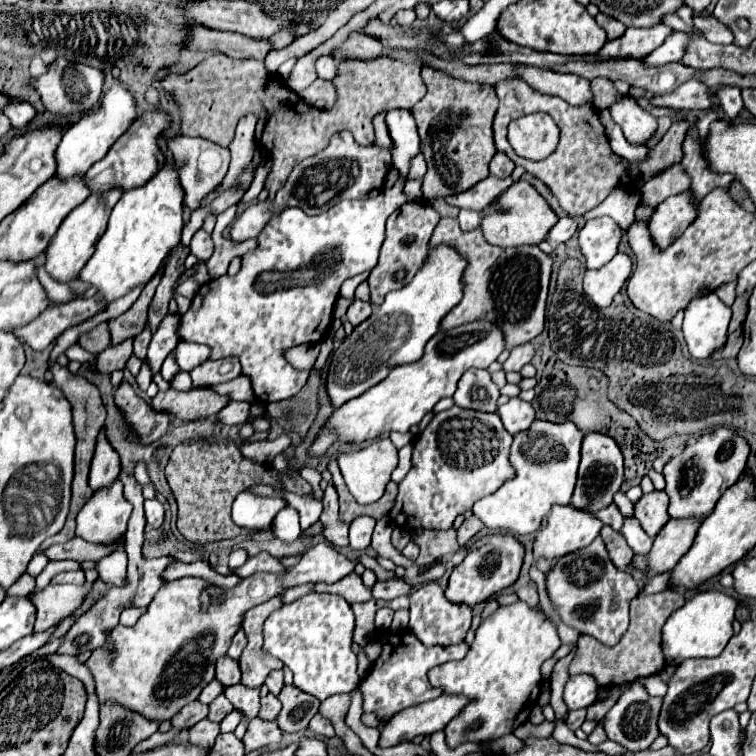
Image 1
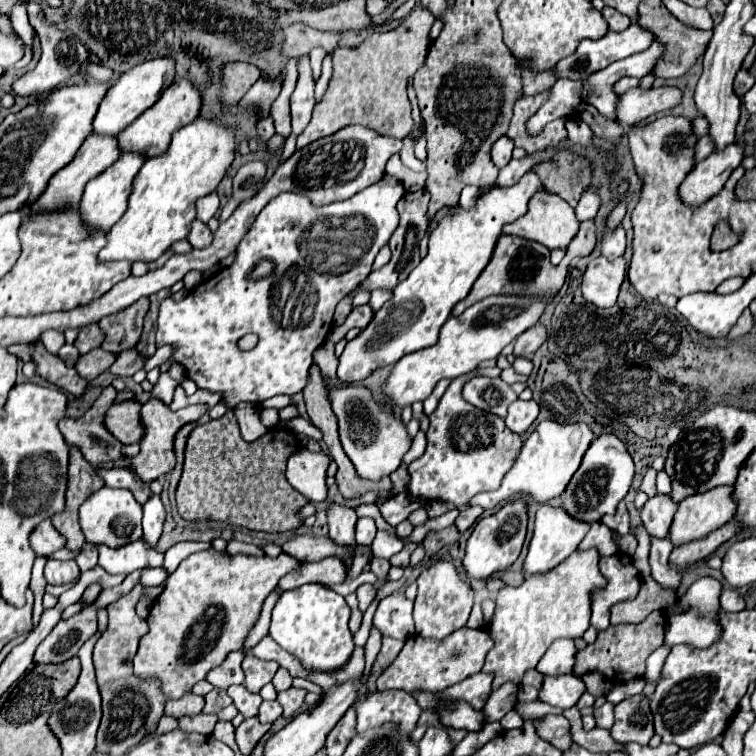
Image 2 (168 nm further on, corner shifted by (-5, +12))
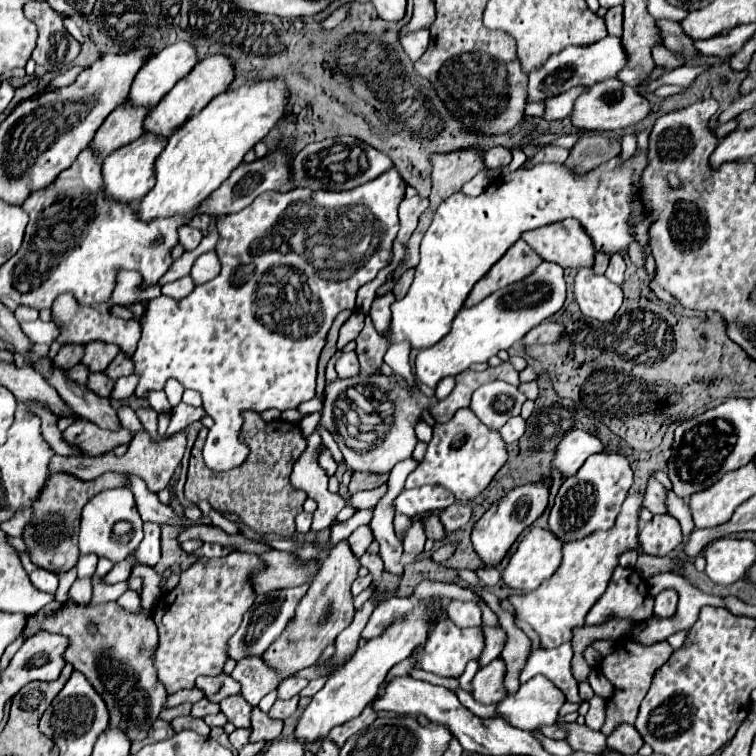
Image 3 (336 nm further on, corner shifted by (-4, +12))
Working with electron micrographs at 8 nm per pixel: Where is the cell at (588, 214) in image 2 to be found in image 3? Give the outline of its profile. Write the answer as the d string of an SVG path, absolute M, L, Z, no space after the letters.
M627 134L623 140L621 140L621 154L617 156L619 162L623 164L625 160L629 160L637 150L637 138L633 134Z

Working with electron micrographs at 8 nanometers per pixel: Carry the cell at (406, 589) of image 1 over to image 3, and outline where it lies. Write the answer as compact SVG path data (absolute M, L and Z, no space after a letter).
M363 554L359 558L359 562L361 562L361 566L365 566L371 572L375 582L381 578L381 574L383 574L383 560L381 560L379 554Z

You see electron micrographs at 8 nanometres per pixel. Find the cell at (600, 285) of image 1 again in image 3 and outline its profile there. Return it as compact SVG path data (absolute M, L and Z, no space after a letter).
M581 268L577 272L573 292L581 314L601 322L609 322L623 302L621 286L607 280L607 276L595 274L593 268Z

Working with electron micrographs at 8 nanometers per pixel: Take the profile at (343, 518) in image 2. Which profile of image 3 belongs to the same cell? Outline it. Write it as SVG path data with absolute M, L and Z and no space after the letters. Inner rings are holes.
M341 540L331 548L333 552L327 554L327 560L323 560L319 574L315 580L311 580L311 588L301 598L297 610L295 610L295 622L287 632L283 632L271 648L263 654L265 662L277 670L279 678L287 678L301 668L307 668L315 664L315 660L321 656L321 652L335 642L335 636L347 628L355 616L353 608L353 596L351 596L351 585L358 577L360 563L358 558L351 552L347 540ZM327 604L333 606L333 616L327 620Z

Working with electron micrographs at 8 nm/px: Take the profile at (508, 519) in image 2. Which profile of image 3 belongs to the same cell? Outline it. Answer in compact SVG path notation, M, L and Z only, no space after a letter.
M549 482L517 486L509 494L505 494L499 502L495 502L479 518L479 522L473 526L471 542L473 542L477 556L481 558L481 562L485 566L495 566L507 556L507 552L513 546L513 542L517 540L517 536L543 514L543 510L547 508L547 496L549 496Z

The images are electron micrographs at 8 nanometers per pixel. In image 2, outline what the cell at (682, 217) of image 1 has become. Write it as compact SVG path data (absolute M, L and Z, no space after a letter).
M736 140L724 150L712 152L708 158L700 160L680 186L680 196L686 204L700 206L712 194L718 194L732 170L736 170L744 156L744 142Z

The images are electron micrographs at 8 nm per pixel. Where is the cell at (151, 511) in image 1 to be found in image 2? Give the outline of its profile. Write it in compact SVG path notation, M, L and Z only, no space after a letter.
M152 496L152 500L148 500L148 504L144 504L144 518L142 518L142 526L144 526L142 540L150 548L156 548L156 542L162 534L164 518L166 518L166 512L160 502L160 496Z

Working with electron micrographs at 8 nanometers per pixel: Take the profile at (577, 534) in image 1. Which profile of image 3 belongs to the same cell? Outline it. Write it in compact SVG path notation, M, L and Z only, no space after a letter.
M533 526L517 546L503 570L503 584L529 592L551 578L563 560L563 540L551 536L551 530Z

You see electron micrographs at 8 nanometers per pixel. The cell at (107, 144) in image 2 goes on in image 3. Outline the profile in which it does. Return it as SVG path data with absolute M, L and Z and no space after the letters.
M119 108L107 116L107 120L97 130L91 146L91 152L103 160L117 148L137 140L143 134L143 118L147 116L147 108Z

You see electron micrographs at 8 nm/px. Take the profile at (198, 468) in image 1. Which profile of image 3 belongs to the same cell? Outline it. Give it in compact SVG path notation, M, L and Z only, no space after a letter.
M243 412L241 434L243 438L247 438L247 446L251 446L251 452L241 468L231 468L231 472L211 472L211 468L203 464L201 450L207 432L207 428L201 428L191 450L185 498L193 504L207 500L215 510L239 516L241 524L253 528L259 534L279 534L285 538L295 536L295 516L303 512L303 502L307 500L303 492L293 490L289 484L291 468L307 446L307 440L303 438L299 426L285 420L279 420L279 424L277 420L263 422L257 412Z

